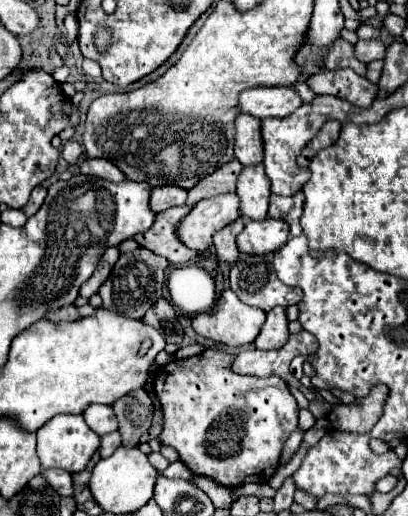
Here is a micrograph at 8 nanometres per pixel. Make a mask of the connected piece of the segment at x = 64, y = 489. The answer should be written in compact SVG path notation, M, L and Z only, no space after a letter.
M47 469L47 471L43 471L43 477L47 477L49 485L53 489L57 489L57 493L61 497L71 497L73 495L73 479L71 479L71 473L67 473L63 469Z

